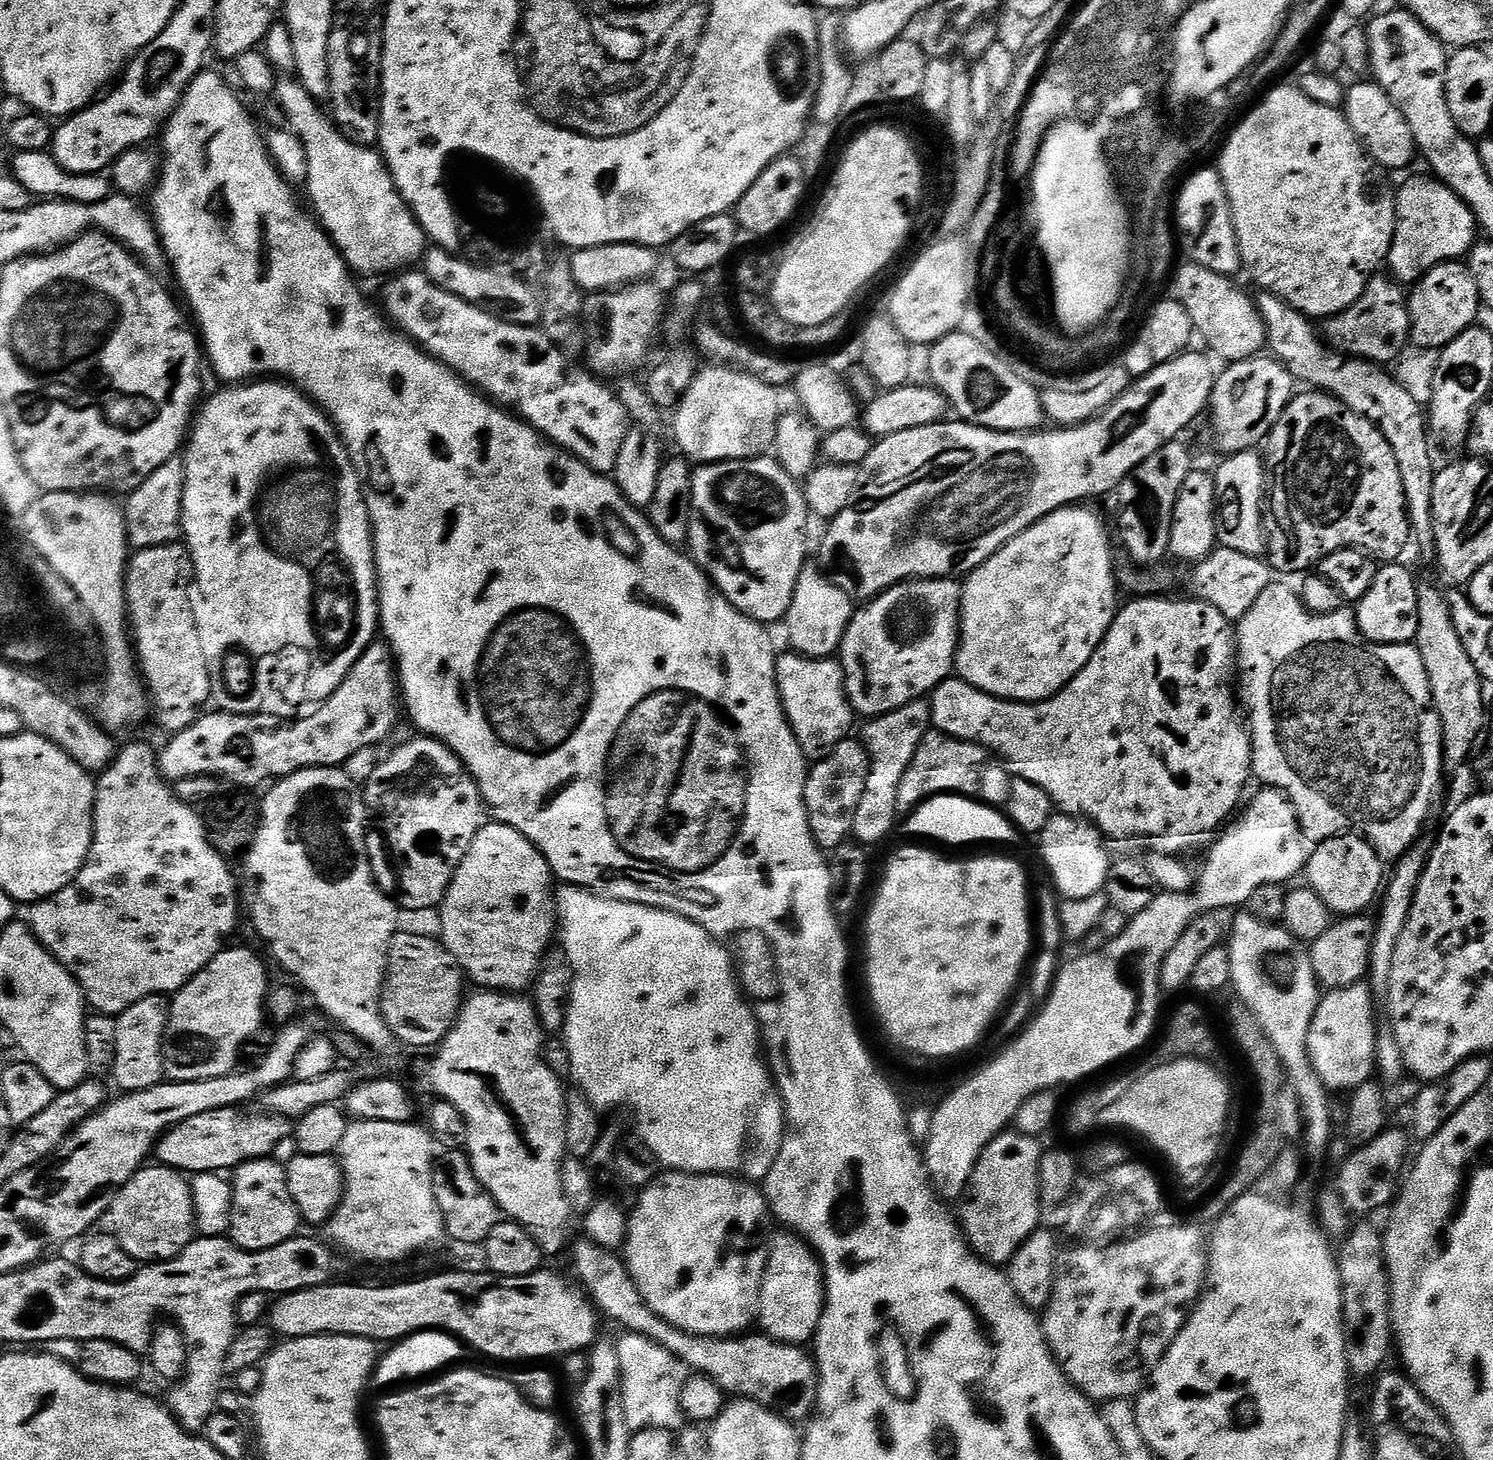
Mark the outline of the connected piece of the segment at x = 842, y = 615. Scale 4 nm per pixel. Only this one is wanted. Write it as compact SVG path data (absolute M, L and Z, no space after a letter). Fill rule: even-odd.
M805 566L794 590L792 607L788 609L786 625L792 631L792 644L797 653L809 658L832 658L839 653L844 632L852 621L854 603L832 580L827 580L816 568Z

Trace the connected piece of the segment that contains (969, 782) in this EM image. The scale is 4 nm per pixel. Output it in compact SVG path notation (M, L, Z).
M929 731L918 744L916 758L912 758L900 783L900 796L923 794L976 794L980 791L980 779L984 773L986 750L980 744L945 736L943 732Z

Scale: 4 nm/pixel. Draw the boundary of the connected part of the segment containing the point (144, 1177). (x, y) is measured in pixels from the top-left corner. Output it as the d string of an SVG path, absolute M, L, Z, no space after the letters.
M156 1164L154 1168L141 1167L128 1181L115 1192L120 1201L116 1204L116 1213L112 1220L116 1223L114 1235L126 1254L138 1262L167 1262L175 1259L194 1239L194 1213L192 1211L192 1192L187 1179L177 1169Z

